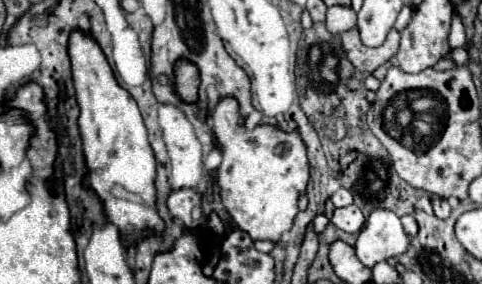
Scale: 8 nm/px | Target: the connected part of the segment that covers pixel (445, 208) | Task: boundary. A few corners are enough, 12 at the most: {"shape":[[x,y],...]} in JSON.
{"shape":[[433,197],[433,211],[439,219],[447,219],[451,205]]}

